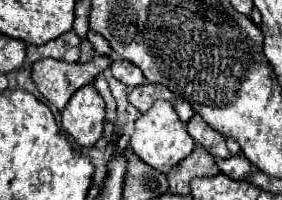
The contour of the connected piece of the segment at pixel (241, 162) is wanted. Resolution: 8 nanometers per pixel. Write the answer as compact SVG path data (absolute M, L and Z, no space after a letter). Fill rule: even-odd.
M243 154L231 156L229 160L221 158L221 160L217 160L217 164L219 164L219 170L233 180L245 180L253 172L253 164Z

